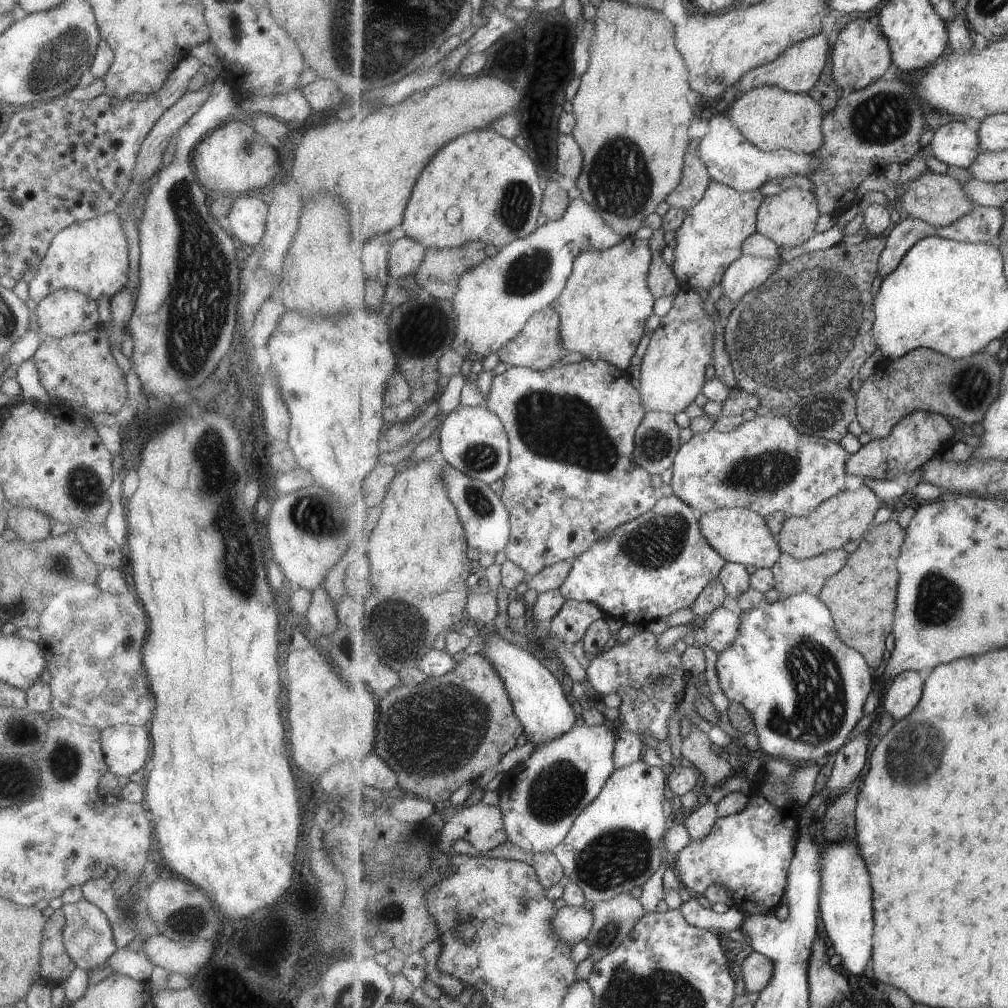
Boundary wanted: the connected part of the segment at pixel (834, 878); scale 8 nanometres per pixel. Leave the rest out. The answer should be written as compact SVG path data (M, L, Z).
M858 840L827 844L823 858L823 895L821 916L829 938L842 957L842 965L854 975L862 976L873 960L875 937L875 892L873 876Z

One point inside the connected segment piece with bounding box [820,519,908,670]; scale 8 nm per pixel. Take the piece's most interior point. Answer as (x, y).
(864, 597)

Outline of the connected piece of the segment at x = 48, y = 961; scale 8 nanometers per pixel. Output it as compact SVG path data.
M57 909L46 921L41 942L39 973L52 986L63 984L76 968L63 943L65 914Z

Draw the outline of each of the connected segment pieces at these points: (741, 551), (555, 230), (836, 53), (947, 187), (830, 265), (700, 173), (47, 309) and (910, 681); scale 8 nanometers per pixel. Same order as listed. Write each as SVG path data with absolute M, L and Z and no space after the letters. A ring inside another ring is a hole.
M722 507L701 516L701 525L713 547L718 549L728 562L756 566L758 569L773 569L784 554L779 538L769 527L767 518L754 509Z
M584 196L572 201L566 215L558 220L548 220L537 231L515 240L501 249L496 256L489 257L480 267L468 271L461 280L461 287L455 296L455 307L459 329L453 350L463 357L476 354L480 358L500 352L524 330L530 318L539 310L552 305L565 291L570 275L575 267L575 260L586 251L602 252L614 248L626 239L622 232L617 231Z
M856 19L840 33L833 50L834 80L840 87L849 86L853 91L861 91L876 83L890 68L894 68L893 48L882 27L874 26L870 19Z
M933 171L926 172L905 187L905 194L900 198L905 210L914 218L930 221L939 227L949 227L964 219L977 206L977 202L967 193L966 184L952 176Z
M880 236L866 239L859 245L849 245L838 243L829 249L804 253L798 257L793 257L791 261L783 264L783 267L770 277L770 280L750 291L744 298L741 298L738 306L733 310L731 316L725 322L726 348L731 356L732 365L740 388L760 397L763 406L780 408L788 406L793 409L801 400L816 396L822 393L837 393L848 390L852 386L852 380L856 374L862 370L862 366L878 352L881 348L875 335L875 324L877 322L876 300L874 299L874 282L878 278L881 267L881 256L889 243L889 237Z
M688 153L682 182L673 193L668 195L666 201L670 206L682 208L688 212L703 201L713 181L708 165L700 156Z
M58 289L37 303L36 318L43 336L65 337L102 327L98 304L74 289Z
M906 671L888 686L884 708L896 722L912 715L925 695L927 673Z

